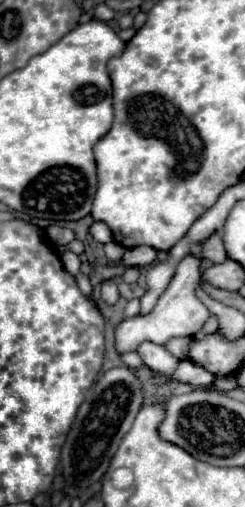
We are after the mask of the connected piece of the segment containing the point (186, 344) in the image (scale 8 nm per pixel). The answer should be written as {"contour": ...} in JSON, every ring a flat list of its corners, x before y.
{"contour":[[170,338,166,344,164,344,164,348,172,354,172,356,176,356,178,360,188,360,190,356,188,356,188,350,190,350,190,344,192,344,192,338]]}

